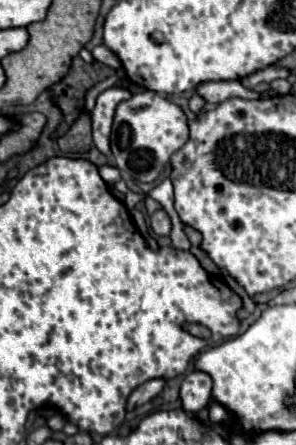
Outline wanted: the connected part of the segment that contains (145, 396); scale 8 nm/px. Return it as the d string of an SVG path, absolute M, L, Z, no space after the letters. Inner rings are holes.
M150 380L150 382L144 382L142 386L138 386L130 396L128 396L128 402L126 402L126 410L134 410L136 406L140 404L146 404L150 402L164 386L164 380Z

